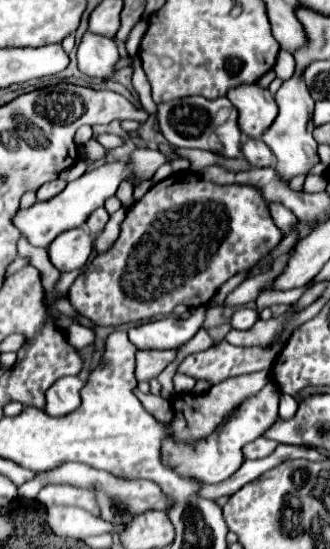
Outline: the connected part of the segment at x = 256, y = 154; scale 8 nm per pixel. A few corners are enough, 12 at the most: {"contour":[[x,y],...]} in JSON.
{"contour":[[246,138],[242,154],[256,168],[276,164],[260,138]]}

